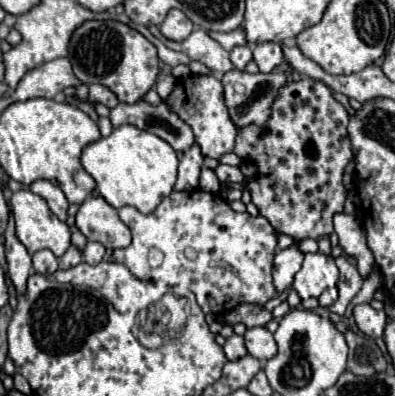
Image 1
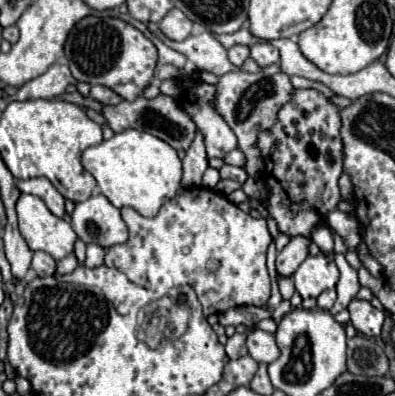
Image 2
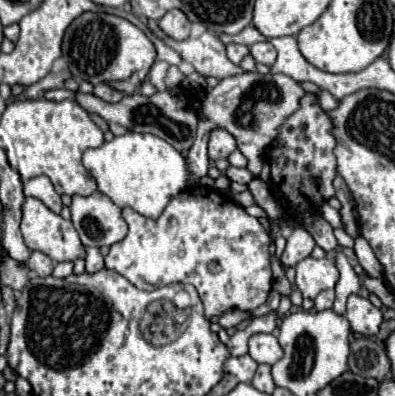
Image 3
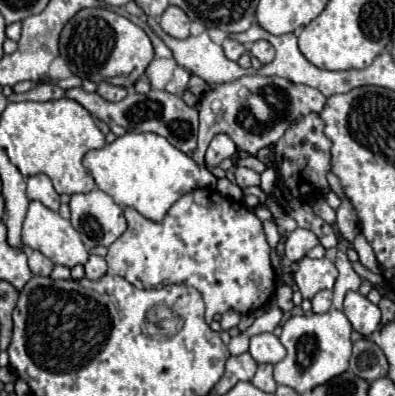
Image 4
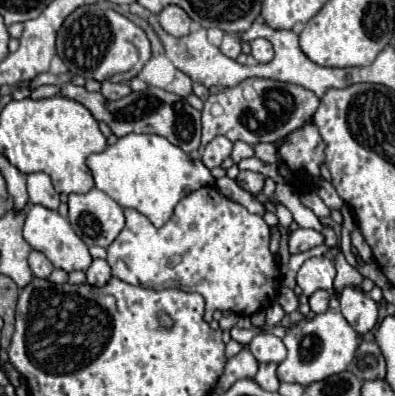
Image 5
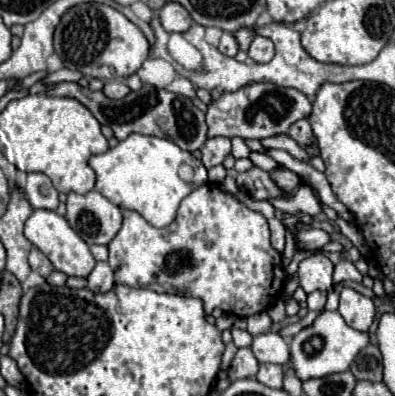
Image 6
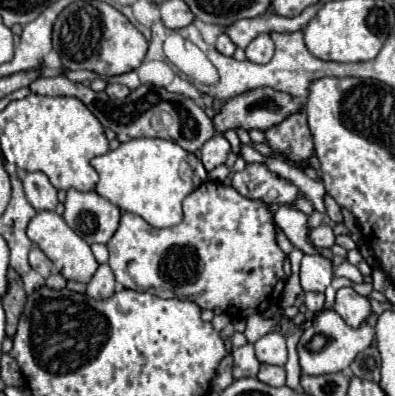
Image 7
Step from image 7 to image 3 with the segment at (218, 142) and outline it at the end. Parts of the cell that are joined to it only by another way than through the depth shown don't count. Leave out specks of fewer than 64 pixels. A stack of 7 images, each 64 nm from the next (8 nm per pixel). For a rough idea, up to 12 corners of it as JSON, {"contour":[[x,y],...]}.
{"contour":[[224,128],[210,132],[210,160],[228,158],[236,150],[236,140]]}

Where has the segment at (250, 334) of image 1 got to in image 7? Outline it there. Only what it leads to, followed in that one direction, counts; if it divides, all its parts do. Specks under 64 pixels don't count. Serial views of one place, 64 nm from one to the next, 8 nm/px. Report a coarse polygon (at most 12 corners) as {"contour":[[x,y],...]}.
{"contour":[[268,332],[254,342],[262,364],[284,366],[288,360],[286,338]]}

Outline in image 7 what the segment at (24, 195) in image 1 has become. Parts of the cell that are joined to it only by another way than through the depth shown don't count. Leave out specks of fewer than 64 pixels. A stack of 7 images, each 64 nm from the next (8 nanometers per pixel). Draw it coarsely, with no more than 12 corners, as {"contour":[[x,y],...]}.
{"contour":[[38,212],[28,238],[66,280],[98,268],[90,246],[56,212]]}

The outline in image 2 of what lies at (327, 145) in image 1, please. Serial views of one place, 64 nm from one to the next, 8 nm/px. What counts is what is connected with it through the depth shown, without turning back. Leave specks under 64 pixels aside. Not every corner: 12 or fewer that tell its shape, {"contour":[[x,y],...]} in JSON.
{"contour":[[296,88],[256,148],[260,204],[308,236],[342,200],[340,108]]}

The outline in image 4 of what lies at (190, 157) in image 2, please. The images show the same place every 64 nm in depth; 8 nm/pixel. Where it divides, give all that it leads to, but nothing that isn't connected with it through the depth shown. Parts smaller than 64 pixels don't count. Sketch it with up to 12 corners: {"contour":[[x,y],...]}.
{"contour":[[252,74],[200,100],[198,146],[218,132],[258,156],[298,116],[322,112],[320,90]]}

